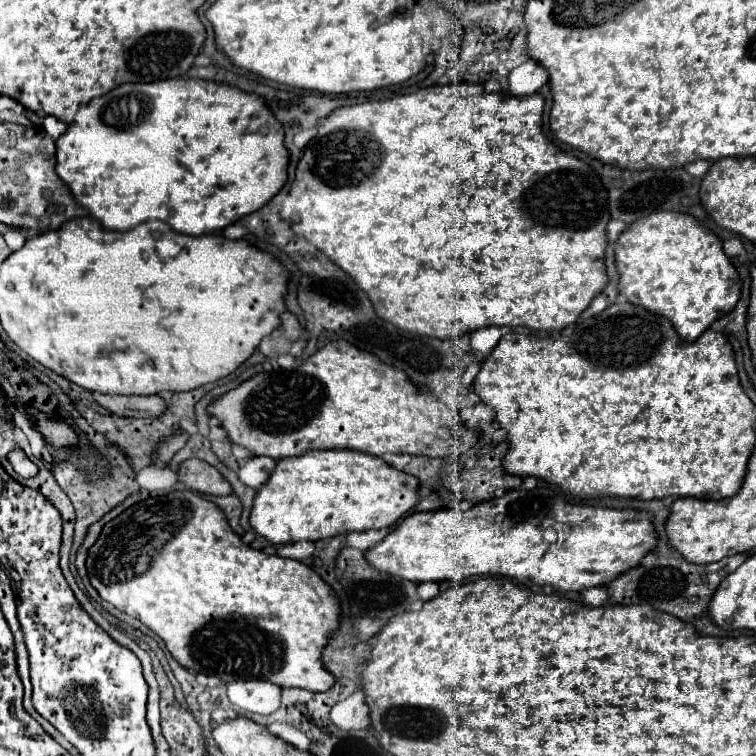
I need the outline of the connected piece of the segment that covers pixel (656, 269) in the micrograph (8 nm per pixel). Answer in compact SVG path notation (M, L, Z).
M657 212L653 216L635 220L615 242L615 266L619 272L619 294L627 302L671 320L673 328L685 342L697 340L719 316L729 314L739 300L741 278L725 256L721 240L687 214Z

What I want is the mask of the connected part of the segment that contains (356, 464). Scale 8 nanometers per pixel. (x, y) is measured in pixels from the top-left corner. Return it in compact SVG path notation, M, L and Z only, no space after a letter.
M309 450L297 458L281 458L269 480L257 490L249 524L271 544L289 544L297 540L323 540L347 532L387 528L417 504L419 480L385 464L381 458L357 450Z

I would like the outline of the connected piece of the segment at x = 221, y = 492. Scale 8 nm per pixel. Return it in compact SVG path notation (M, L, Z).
M189 458L179 464L179 482L183 482L189 490L207 496L227 496L231 494L229 482L207 462L199 458Z

